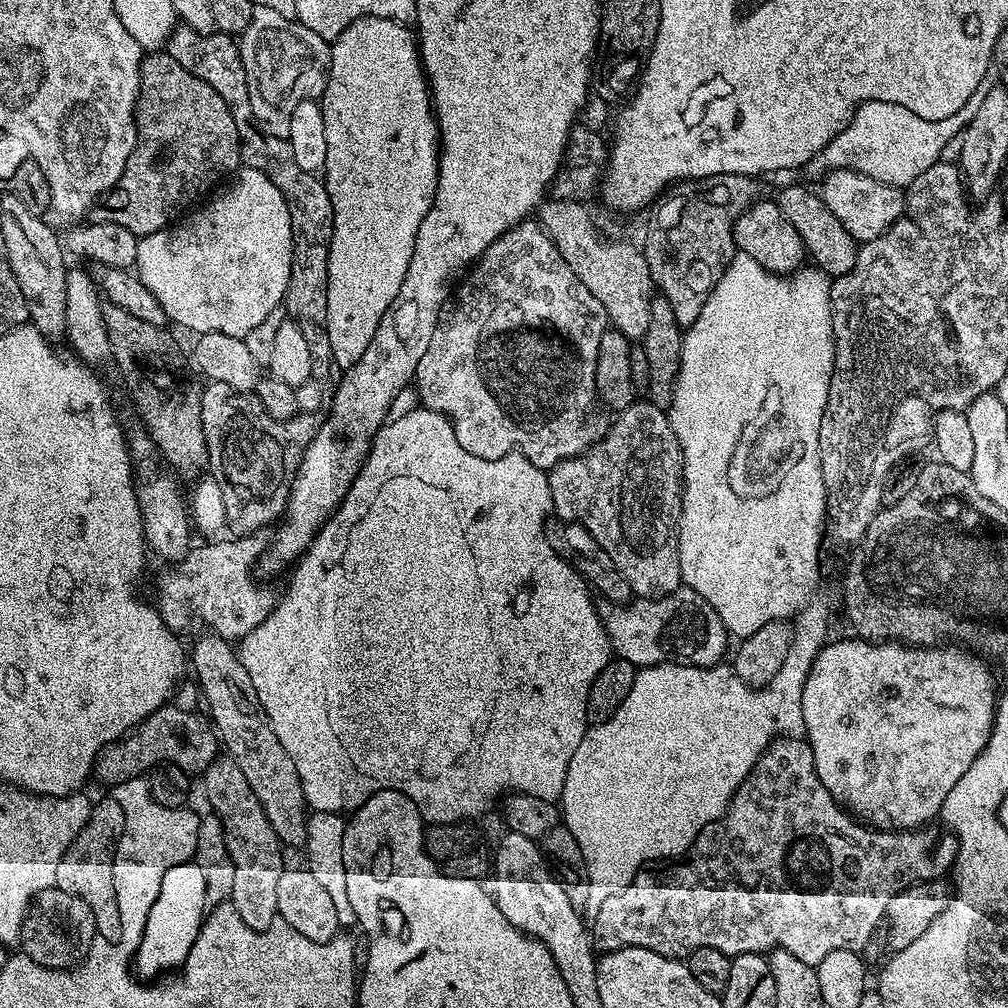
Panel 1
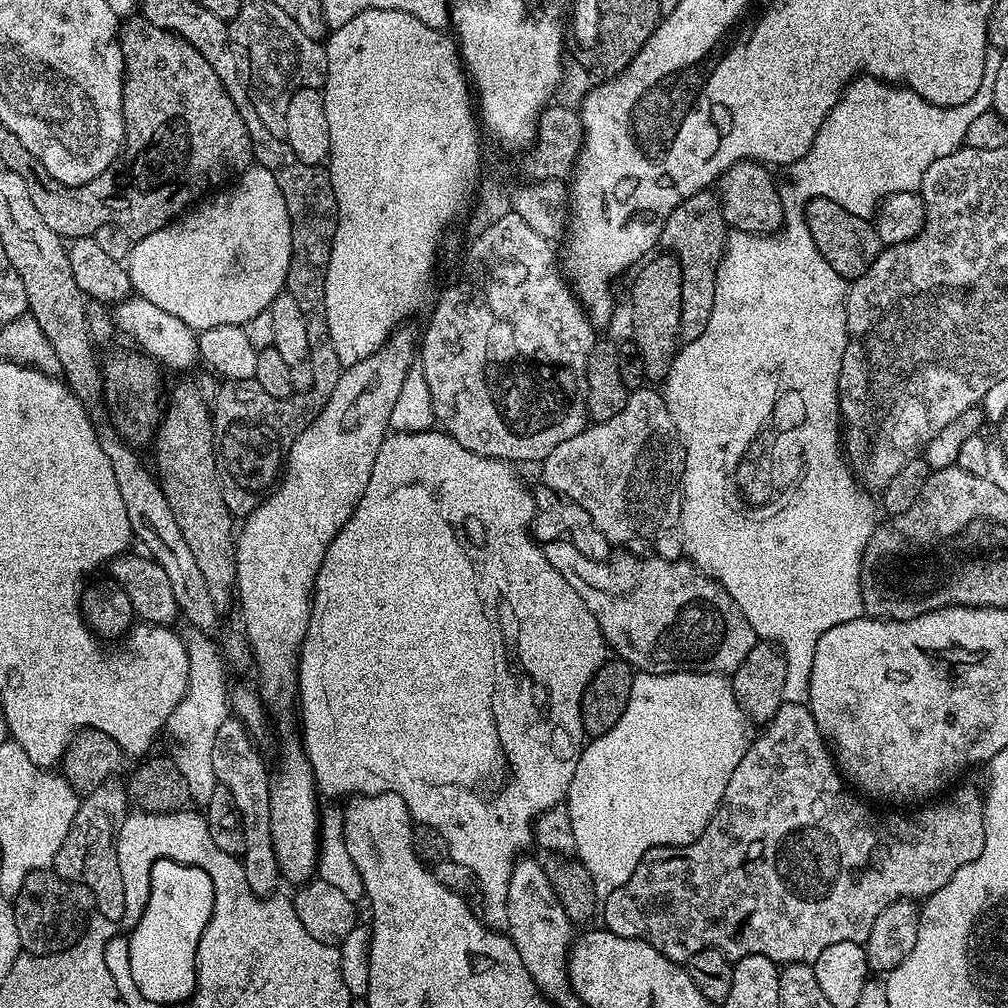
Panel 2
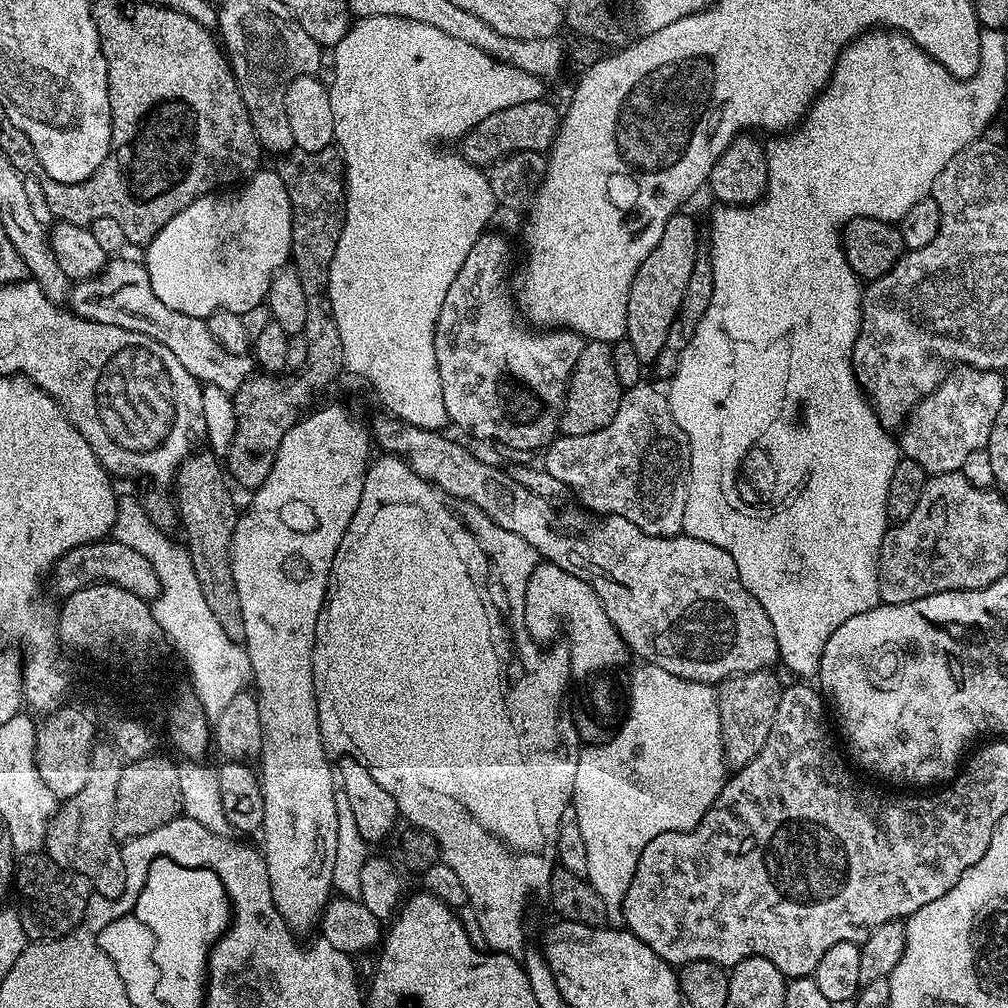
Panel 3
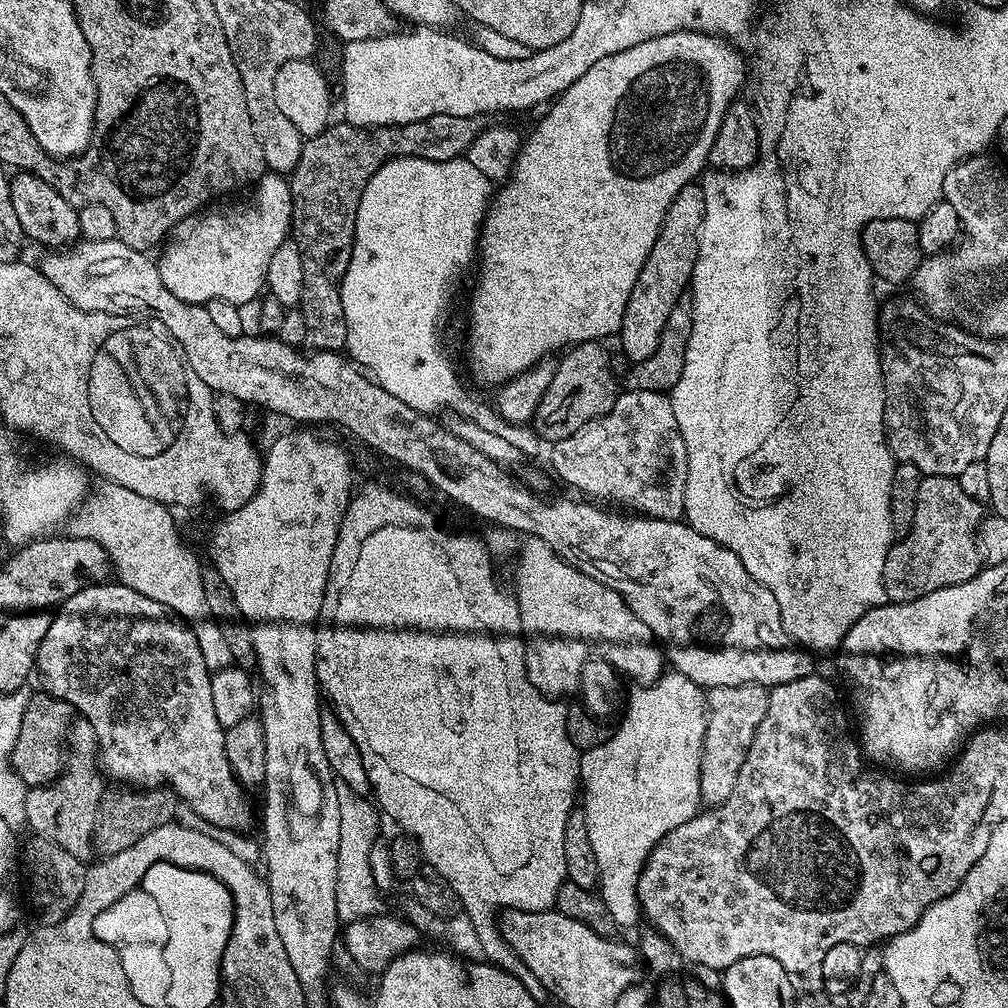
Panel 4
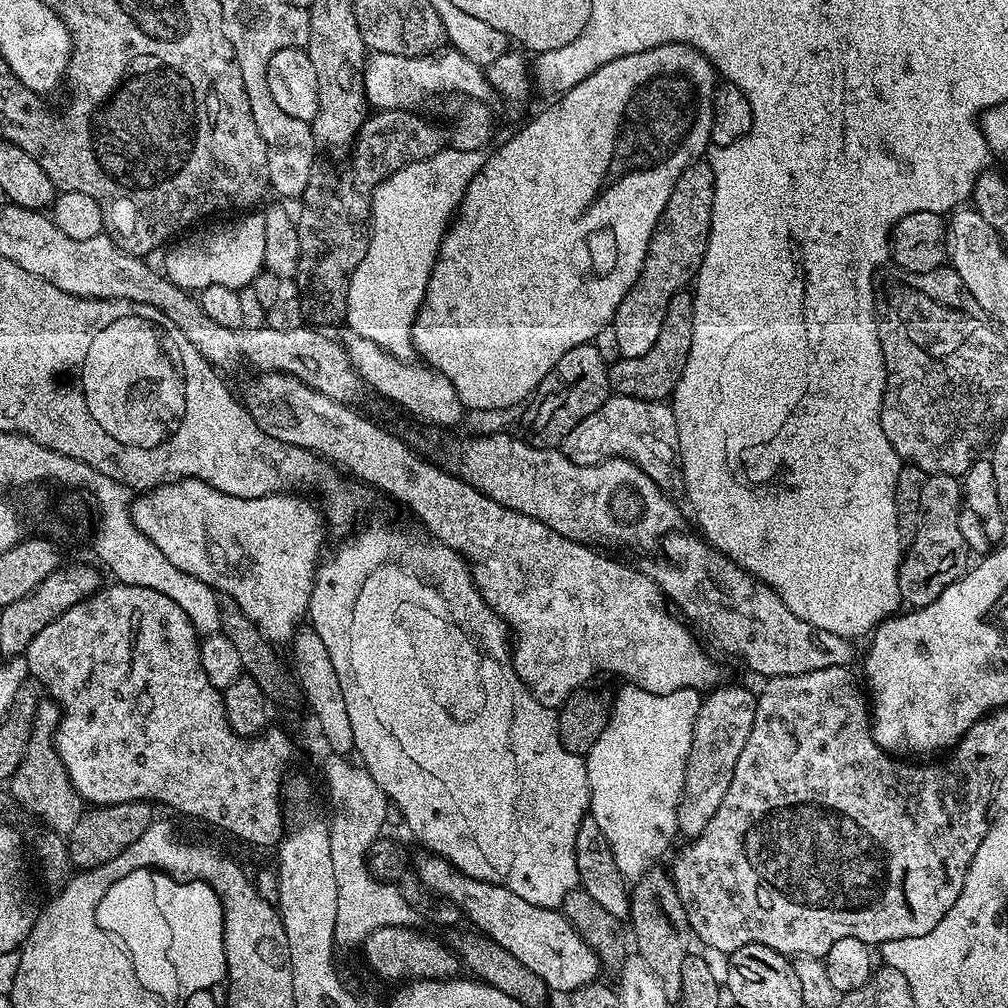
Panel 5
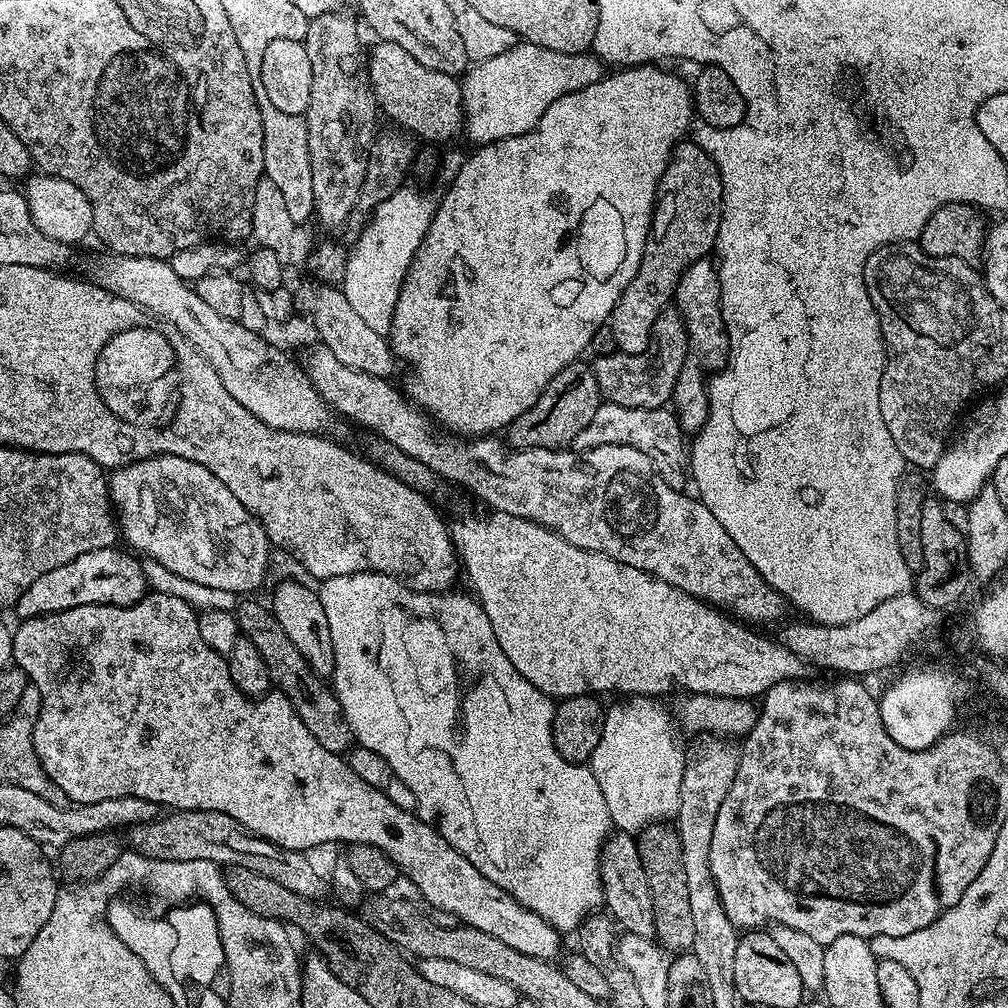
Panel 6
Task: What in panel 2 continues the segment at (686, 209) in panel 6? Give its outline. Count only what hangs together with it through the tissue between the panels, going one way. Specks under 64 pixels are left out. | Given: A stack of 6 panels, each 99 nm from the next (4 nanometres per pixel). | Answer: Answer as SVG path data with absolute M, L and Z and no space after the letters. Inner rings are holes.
M653 255L632 280L632 336L636 339L645 374L656 380L652 382L662 382L667 378L682 340L682 270L675 256L660 255L664 256Z

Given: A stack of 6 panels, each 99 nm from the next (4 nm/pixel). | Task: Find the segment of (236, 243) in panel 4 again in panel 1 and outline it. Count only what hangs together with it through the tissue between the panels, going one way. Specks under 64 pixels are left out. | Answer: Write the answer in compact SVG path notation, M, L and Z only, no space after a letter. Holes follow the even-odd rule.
M241 167L232 182L225 192L217 191L217 196L205 208L197 207L192 210L197 212L189 211L171 226L139 237L135 275L147 286L150 294L158 298L169 321L189 328L192 334L221 332L243 338L262 322L262 318L266 318L266 314L281 307L290 282L292 227L282 190L278 190L262 170L253 168Z

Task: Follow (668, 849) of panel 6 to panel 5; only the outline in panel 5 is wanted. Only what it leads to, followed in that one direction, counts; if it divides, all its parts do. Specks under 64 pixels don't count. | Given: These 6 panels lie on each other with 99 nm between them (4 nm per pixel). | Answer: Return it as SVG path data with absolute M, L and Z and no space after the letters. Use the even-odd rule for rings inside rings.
M660 866L649 868L642 879L635 881L630 892L630 936L636 939L635 955L641 956L650 970L658 974L658 982L662 982L662 990L666 998L679 1001L682 988L682 962L690 955L691 944L694 944L692 927L688 925L682 902L678 898L678 890L674 886L671 875Z

